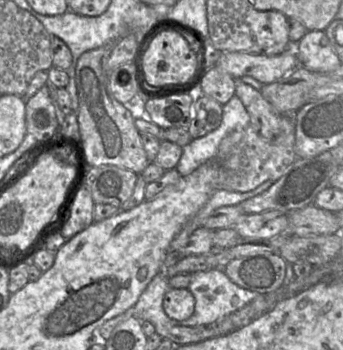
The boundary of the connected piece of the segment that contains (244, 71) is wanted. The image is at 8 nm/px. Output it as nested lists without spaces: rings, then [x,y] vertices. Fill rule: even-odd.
[[[294,46],[279,55],[267,56],[245,52],[222,52],[216,65],[235,79],[251,76],[263,84],[273,83],[298,65]]]

